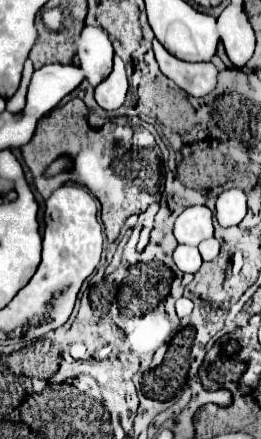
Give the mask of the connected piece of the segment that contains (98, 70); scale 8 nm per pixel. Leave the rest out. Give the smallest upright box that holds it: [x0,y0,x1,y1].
[75,25,113,87]

